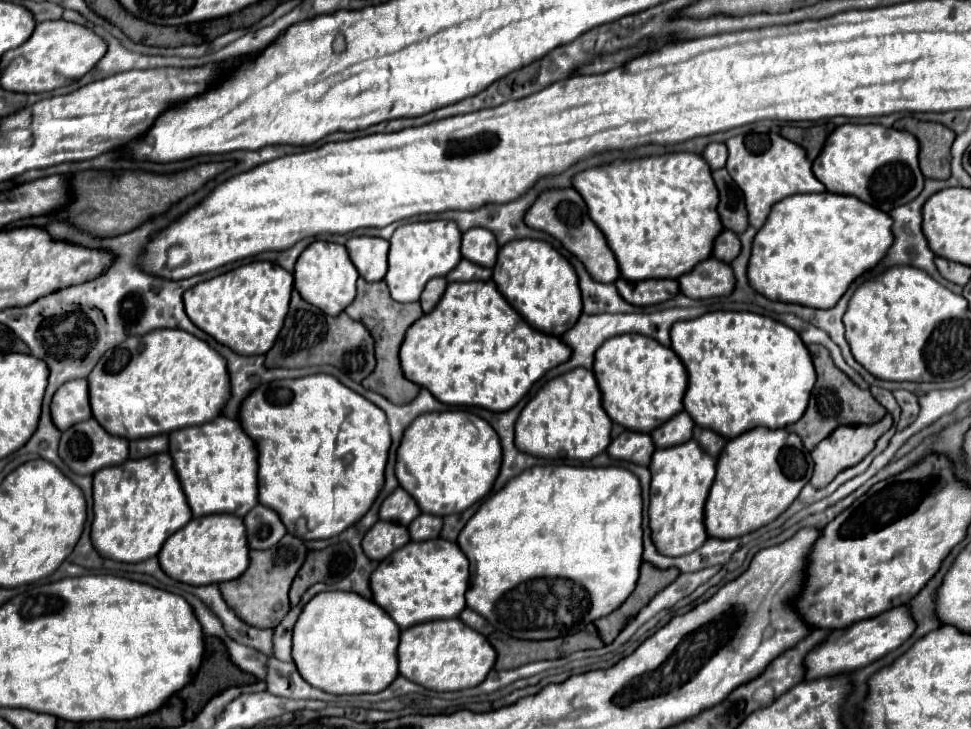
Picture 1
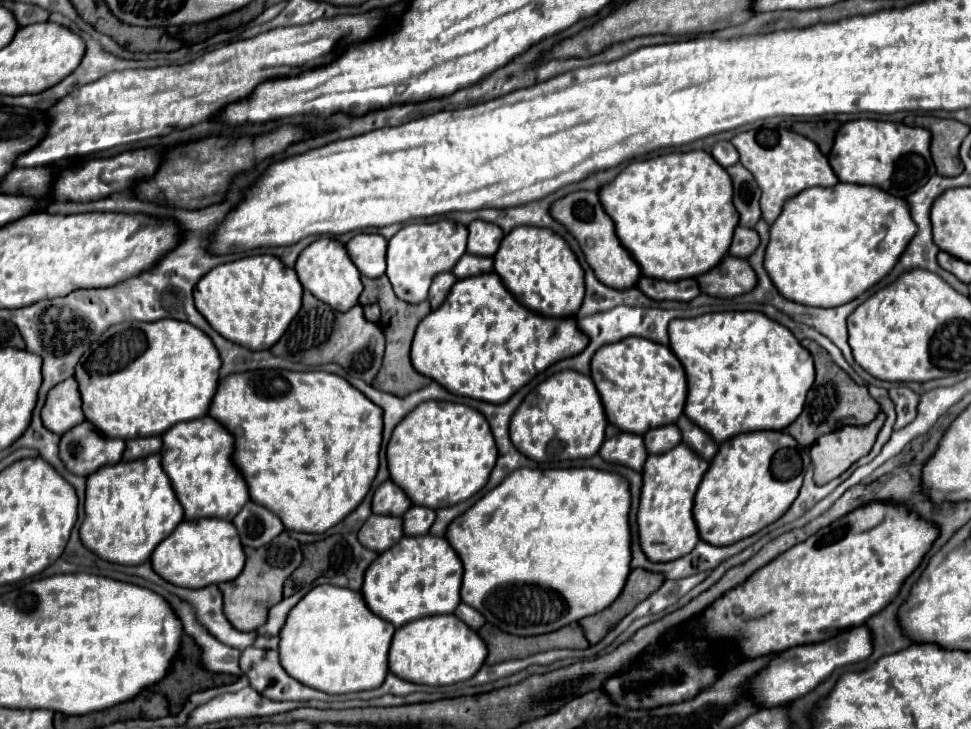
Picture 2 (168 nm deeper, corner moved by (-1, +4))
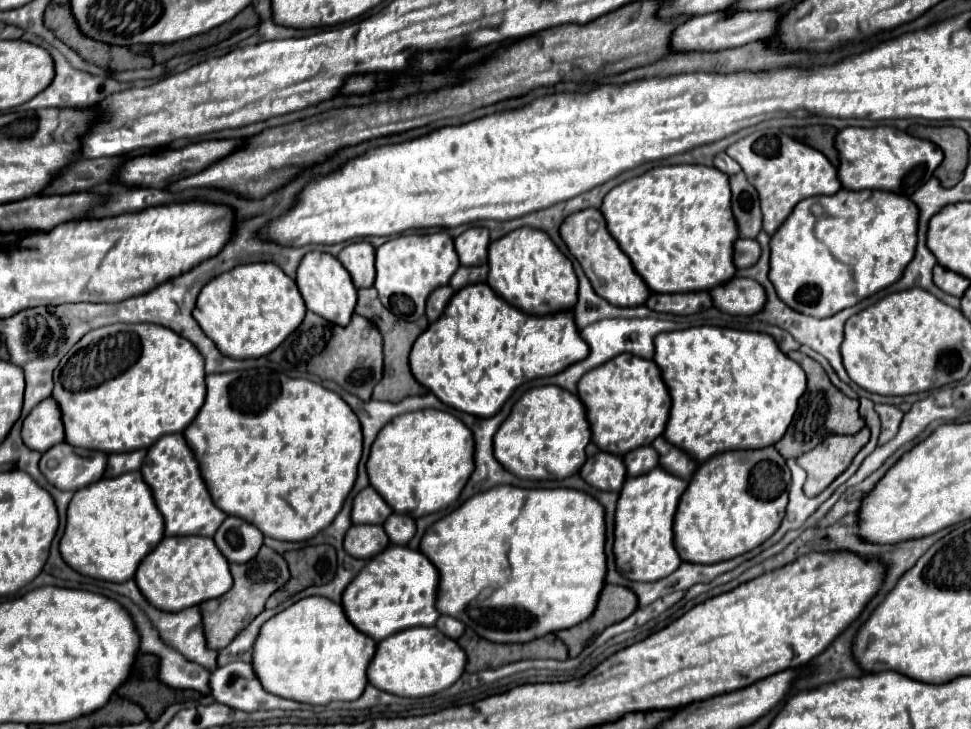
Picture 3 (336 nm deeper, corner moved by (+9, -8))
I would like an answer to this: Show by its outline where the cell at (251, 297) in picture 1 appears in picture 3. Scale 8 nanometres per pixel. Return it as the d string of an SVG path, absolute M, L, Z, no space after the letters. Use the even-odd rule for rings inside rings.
M259 262L259 264L237 266L213 278L199 294L197 306L193 310L193 318L197 320L201 330L215 342L221 354L229 358L261 358L273 352L301 324L305 310L307 308L297 290L295 280L285 276L281 268L275 266L273 262Z

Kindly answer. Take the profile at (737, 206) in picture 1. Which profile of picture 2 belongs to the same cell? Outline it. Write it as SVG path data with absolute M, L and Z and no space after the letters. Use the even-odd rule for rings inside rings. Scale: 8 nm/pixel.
M733 164L727 168L727 172L731 174L733 186L735 186L735 208L741 216L739 226L753 228L761 218L759 186L757 186L753 174L743 164Z

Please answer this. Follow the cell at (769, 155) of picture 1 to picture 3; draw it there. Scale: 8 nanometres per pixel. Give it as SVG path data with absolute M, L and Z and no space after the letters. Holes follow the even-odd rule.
M753 132L747 138L731 144L727 154L739 162L749 184L759 192L761 212L763 212L763 230L771 236L781 222L791 214L797 202L809 196L835 194L841 190L837 168L829 164L829 160L817 152L815 148L801 144L781 132Z

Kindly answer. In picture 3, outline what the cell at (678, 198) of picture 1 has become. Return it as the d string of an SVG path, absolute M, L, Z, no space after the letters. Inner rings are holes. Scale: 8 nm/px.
M657 166L647 174L615 186L603 198L601 212L605 216L607 230L617 240L619 248L629 256L635 272L653 292L706 291L735 276L733 242L737 240L737 224L731 214L729 176L713 166Z

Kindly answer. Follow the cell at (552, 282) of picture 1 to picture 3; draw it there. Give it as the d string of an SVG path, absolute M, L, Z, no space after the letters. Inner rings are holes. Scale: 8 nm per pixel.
M527 226L489 244L487 284L511 306L531 316L567 312L577 302L577 276L569 258L559 252L545 232Z

